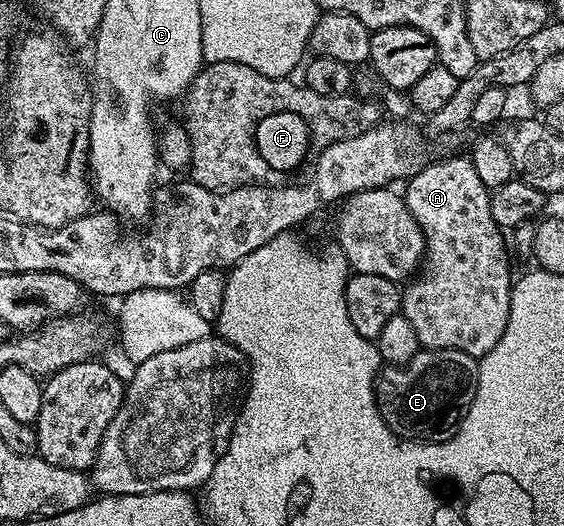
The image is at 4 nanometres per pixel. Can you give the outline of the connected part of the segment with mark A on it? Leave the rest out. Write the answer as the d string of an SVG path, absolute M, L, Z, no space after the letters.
M468 157L427 162L426 168L412 176L405 187L408 209L426 239L426 254L420 270L405 284L400 313L408 317L412 329L416 329L416 337L423 348L456 349L475 357L487 355L496 341L504 337L512 286L510 259L506 256L506 239L502 236L505 234L503 228L492 221L491 188L480 181Z

